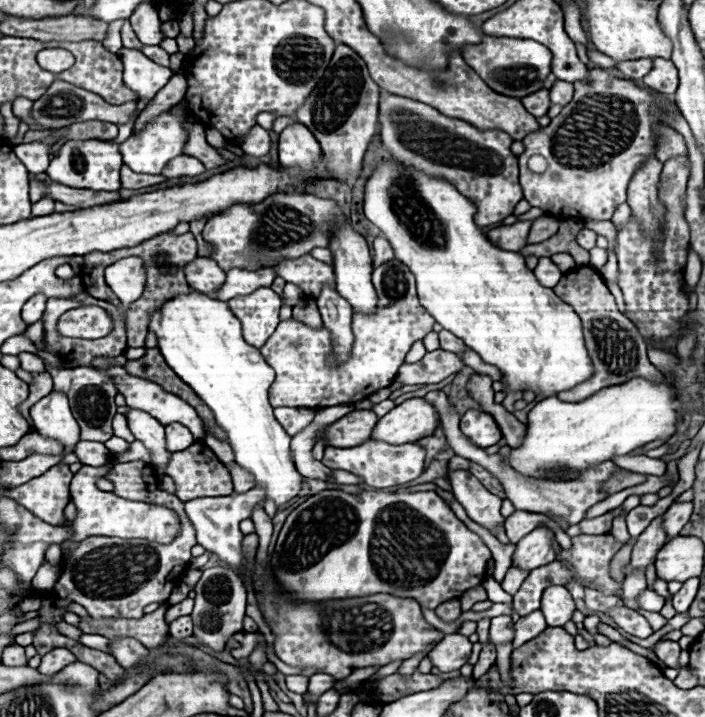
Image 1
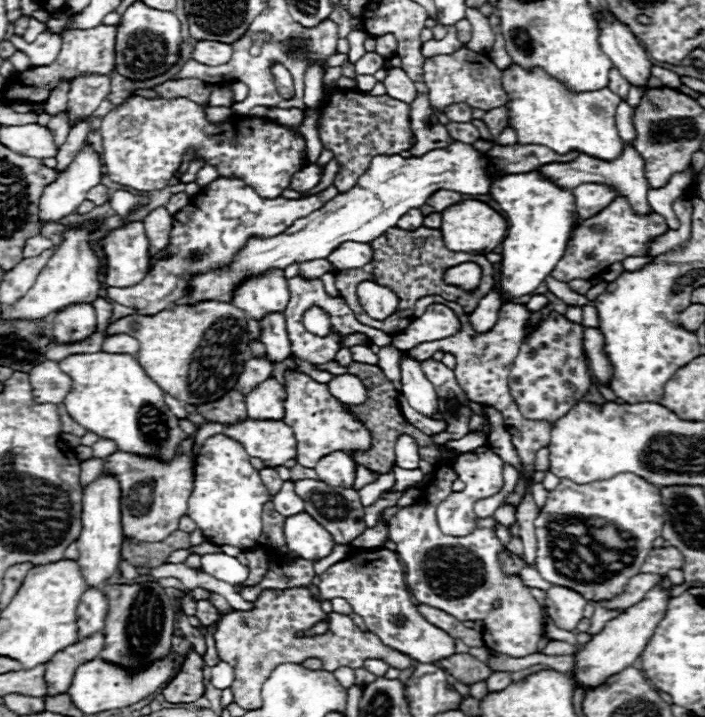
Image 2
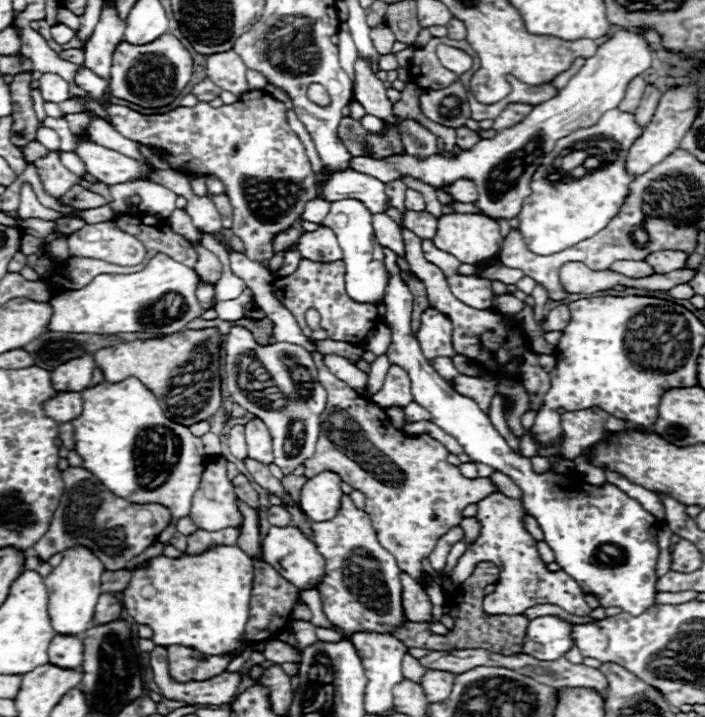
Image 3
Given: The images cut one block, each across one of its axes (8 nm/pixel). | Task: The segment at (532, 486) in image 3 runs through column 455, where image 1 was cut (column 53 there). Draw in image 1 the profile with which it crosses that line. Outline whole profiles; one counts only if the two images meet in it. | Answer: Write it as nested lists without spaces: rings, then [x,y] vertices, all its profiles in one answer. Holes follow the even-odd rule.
[[[50,392],[30,408],[34,428],[46,438],[54,438],[64,446],[76,444],[80,440],[80,428],[70,412],[68,396],[62,392]]]

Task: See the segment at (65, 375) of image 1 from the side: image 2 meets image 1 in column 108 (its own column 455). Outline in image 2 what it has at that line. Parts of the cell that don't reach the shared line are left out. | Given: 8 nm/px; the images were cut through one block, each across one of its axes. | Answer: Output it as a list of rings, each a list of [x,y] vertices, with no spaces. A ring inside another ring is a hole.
[[[432,358],[420,362],[424,376],[436,386],[438,398],[440,398],[440,408],[438,416],[448,422],[448,430],[434,436],[434,444],[446,444],[448,440],[456,440],[466,436],[468,432],[468,420],[474,414],[468,408],[468,398],[462,392],[462,388],[456,382],[456,376],[450,368],[446,368],[442,362],[436,362]]]

